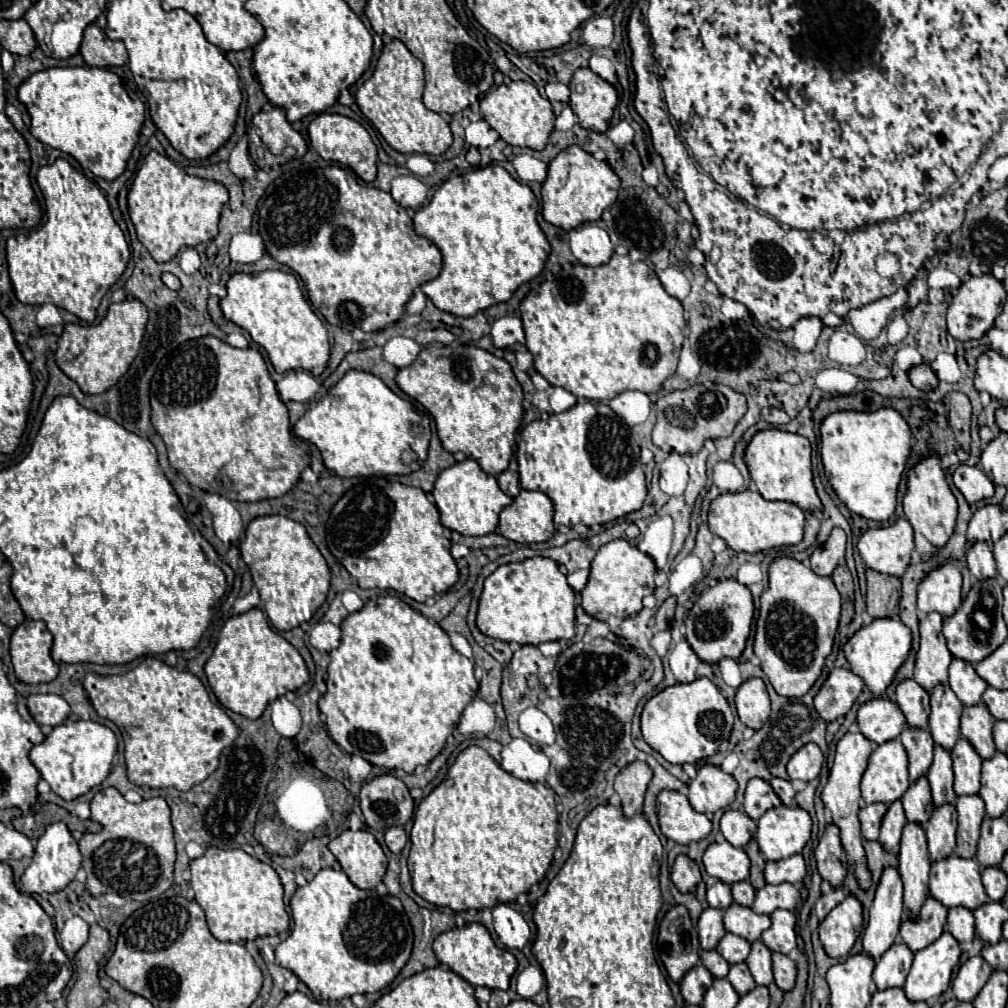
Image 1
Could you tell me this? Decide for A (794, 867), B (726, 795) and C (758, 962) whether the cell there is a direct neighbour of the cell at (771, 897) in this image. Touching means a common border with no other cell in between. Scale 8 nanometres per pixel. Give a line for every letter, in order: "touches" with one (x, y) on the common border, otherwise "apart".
A: touches (783, 883)
B: apart
C: apart

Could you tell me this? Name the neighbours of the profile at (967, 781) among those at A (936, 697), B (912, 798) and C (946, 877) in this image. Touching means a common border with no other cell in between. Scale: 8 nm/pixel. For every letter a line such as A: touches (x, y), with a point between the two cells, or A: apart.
A: touches (955, 744)
B: apart
C: apart

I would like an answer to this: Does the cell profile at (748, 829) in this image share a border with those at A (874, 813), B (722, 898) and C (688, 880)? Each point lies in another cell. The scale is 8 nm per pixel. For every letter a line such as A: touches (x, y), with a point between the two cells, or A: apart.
A: apart
B: apart
C: apart

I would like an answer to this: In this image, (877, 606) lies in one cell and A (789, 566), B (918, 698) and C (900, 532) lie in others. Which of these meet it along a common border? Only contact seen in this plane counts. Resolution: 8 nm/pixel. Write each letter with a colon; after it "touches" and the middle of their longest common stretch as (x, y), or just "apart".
A: apart
B: apart
C: touches (883, 573)

